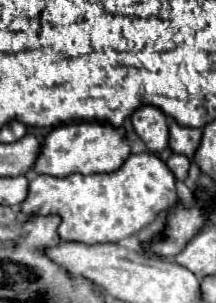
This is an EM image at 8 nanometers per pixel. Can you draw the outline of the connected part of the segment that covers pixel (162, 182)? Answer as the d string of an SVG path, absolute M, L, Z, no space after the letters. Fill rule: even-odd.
M130 154L118 172L110 174L70 174L66 178L38 174L28 184L28 196L20 210L30 216L60 216L60 240L74 240L84 244L120 242L148 224L160 212L166 212L178 202L174 176L168 166L154 154Z

